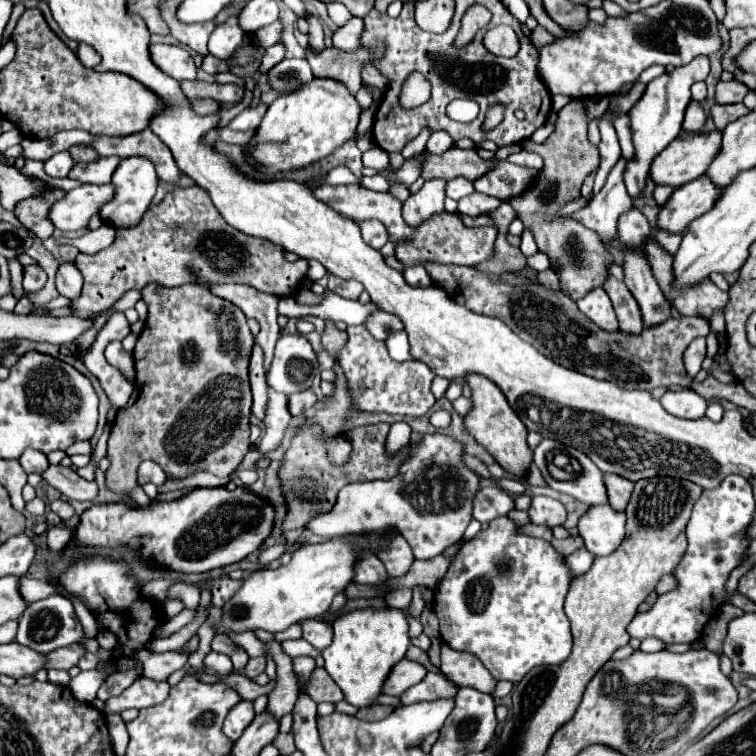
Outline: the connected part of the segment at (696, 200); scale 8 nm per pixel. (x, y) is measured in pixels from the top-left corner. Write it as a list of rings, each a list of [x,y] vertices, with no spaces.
[[[701,176],[695,178],[695,182],[679,186],[659,212],[659,228],[673,234],[683,234],[695,218],[713,208],[719,196],[721,188],[715,186],[709,176]]]

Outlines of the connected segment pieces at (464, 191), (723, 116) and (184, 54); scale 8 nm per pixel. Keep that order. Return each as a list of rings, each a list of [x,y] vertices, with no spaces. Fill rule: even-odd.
[[[455,178],[455,180],[447,182],[447,196],[453,198],[453,200],[461,200],[461,198],[473,194],[473,192],[475,192],[473,184],[467,182],[465,178]]]
[[[715,104],[711,108],[711,118],[713,118],[713,124],[723,130],[729,122],[737,120],[739,116],[745,116],[749,110],[743,106],[743,104],[731,104],[731,106],[721,106],[721,104]]]
[[[151,44],[151,56],[153,62],[171,78],[183,82],[183,80],[195,80],[197,66],[183,46],[169,46],[169,44]]]

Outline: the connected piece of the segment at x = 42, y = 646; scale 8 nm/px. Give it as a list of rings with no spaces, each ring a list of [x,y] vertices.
[[[51,594],[51,596],[45,598],[45,600],[31,602],[31,604],[27,606],[27,610],[23,612],[23,618],[19,620],[17,642],[23,644],[23,646],[27,646],[27,648],[31,648],[31,650],[35,650],[35,652],[47,654],[47,652],[53,652],[53,650],[57,650],[57,648],[75,644],[75,642],[79,642],[79,640],[85,640],[89,652],[97,652],[99,648],[97,640],[85,638],[83,628],[81,628],[81,622],[79,622],[77,616],[75,616],[75,610],[73,610],[71,600],[65,598],[65,596],[61,596],[61,594]]]

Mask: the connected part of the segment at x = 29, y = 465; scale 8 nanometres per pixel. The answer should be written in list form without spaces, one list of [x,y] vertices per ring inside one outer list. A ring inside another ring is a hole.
[[[27,450],[25,454],[21,454],[19,464],[23,466],[23,470],[25,470],[27,474],[31,474],[31,472],[43,474],[43,470],[47,470],[47,466],[49,466],[47,456],[45,456],[45,454],[39,454],[37,450]]]

